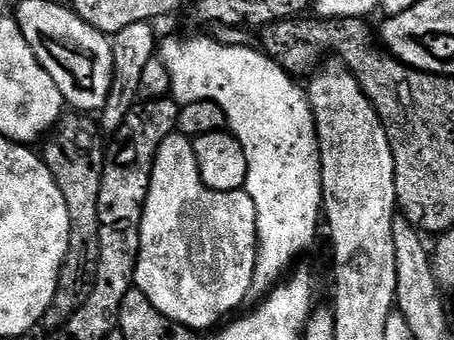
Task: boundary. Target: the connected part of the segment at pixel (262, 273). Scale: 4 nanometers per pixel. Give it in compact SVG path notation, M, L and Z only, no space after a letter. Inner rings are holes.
M211 23L206 31L213 39L166 39L163 43L161 40L160 58L171 77L169 94L174 102L179 105L215 102L226 114L229 134L237 137L244 148L244 157L248 161L244 189L256 205L258 230L258 264L254 270L253 294L265 297L287 278L288 272L295 266L293 263L313 245L318 235L318 223L320 227L324 215L318 130L314 127L309 94L303 88L301 91L294 84L297 82L269 55L248 47L256 41L249 30Z

